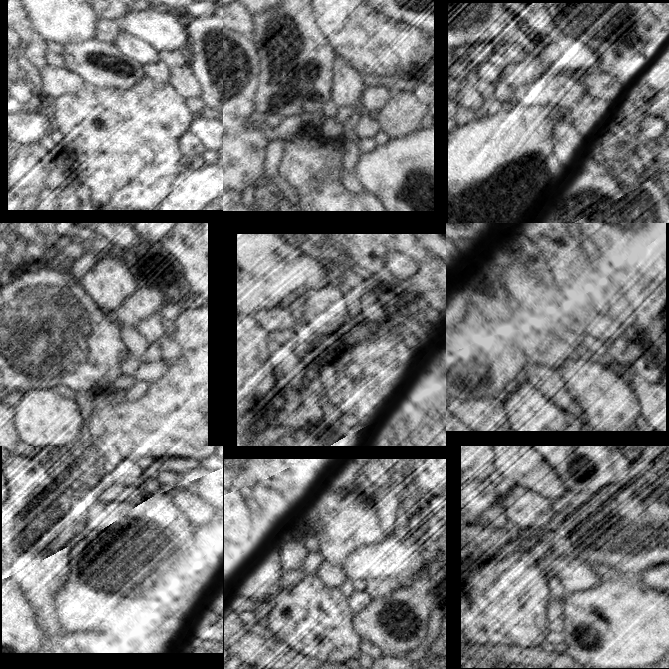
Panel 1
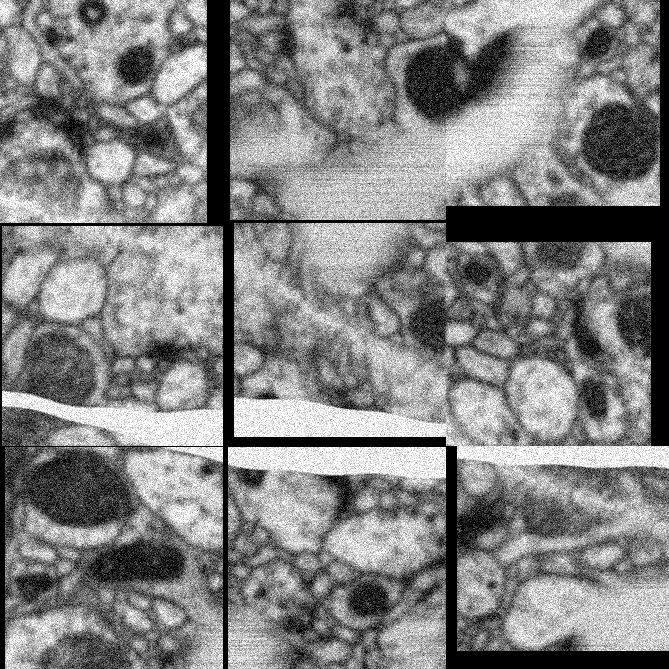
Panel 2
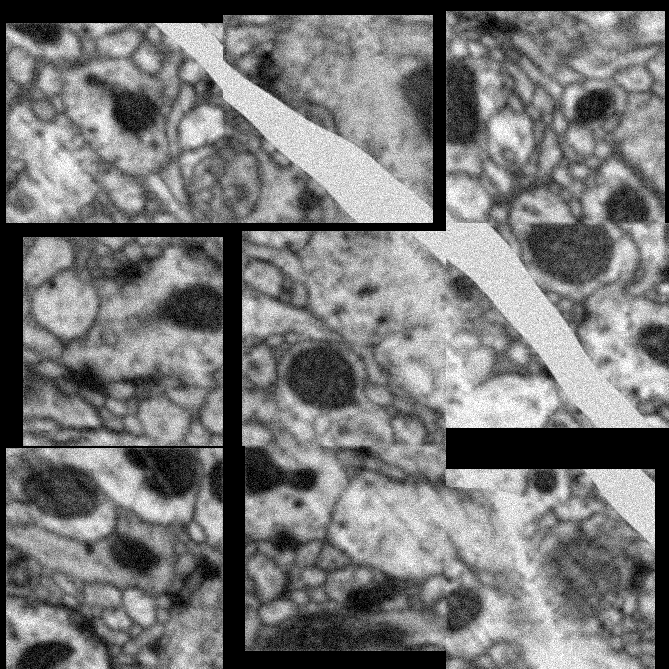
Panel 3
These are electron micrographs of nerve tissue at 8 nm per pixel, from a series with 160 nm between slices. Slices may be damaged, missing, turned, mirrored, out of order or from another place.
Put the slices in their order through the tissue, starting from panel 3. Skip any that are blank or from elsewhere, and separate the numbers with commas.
3, 2, 1

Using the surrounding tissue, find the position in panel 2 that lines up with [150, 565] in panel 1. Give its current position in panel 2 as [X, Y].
[95, 488]

